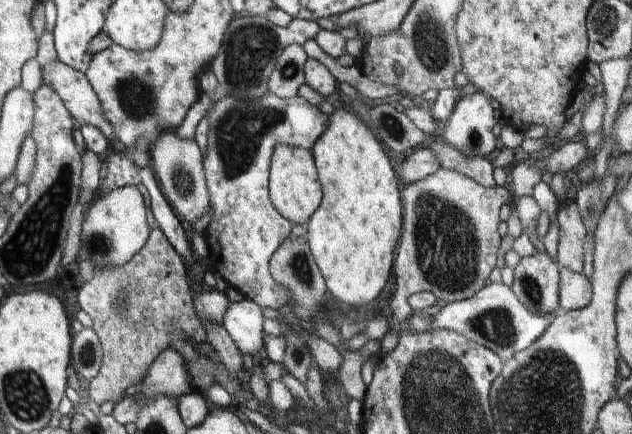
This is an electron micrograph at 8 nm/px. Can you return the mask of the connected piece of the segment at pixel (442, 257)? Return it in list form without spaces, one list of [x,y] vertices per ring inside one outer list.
[[[441,168],[419,182],[402,185],[401,189],[402,231],[393,263],[396,290],[394,290],[393,300],[389,302],[393,324],[380,342],[380,351],[384,354],[392,352],[396,348],[400,324],[414,314],[408,303],[408,298],[411,295],[427,291],[434,294],[436,299],[452,303],[474,297],[474,294],[486,286],[486,279],[489,278],[492,269],[496,267],[496,256],[501,245],[498,233],[500,210],[504,204],[513,203],[510,192],[504,187],[485,188],[466,176]]]

